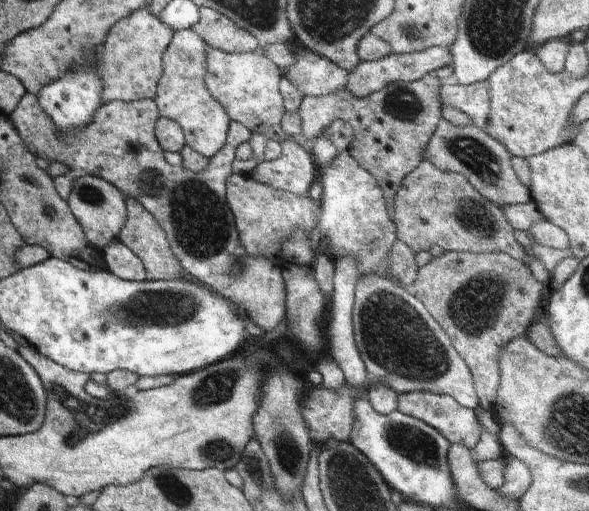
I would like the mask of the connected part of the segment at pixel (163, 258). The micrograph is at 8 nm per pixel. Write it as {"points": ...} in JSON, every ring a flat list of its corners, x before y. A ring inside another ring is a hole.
{"points":[[126,197,125,205,127,208,127,217,119,232,119,240,142,261,146,269,146,278,148,281,182,281,184,279,183,266,178,257,170,248,164,229,158,224,158,221,150,214,135,198]]}

